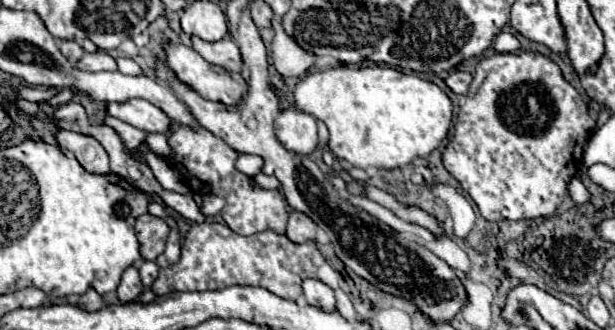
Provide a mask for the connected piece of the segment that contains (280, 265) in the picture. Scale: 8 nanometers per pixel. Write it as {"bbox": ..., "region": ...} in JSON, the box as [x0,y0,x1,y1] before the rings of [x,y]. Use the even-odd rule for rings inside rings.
{"bbox":[152,221,324,301],"region":[[[206,221],[190,227],[182,243],[180,261],[172,267],[160,269],[152,291],[154,295],[168,295],[174,291],[206,291],[224,289],[230,285],[254,285],[264,287],[282,299],[298,301],[302,295],[302,281],[306,277],[316,277],[322,263],[324,257],[314,241],[296,245],[286,235],[278,235],[274,231],[244,237],[234,233],[224,223]]]}

